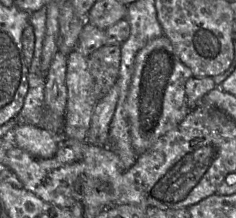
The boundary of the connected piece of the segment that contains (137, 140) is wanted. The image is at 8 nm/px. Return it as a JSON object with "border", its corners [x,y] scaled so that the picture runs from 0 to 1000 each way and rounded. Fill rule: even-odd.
{"border":[[[695,156],[640,183],[576,248],[525,482],[555,661],[581,720],[640,679],[678,628],[746,587],[801,518],[784,385],[809,353],[809,321],[771,289]]]}

